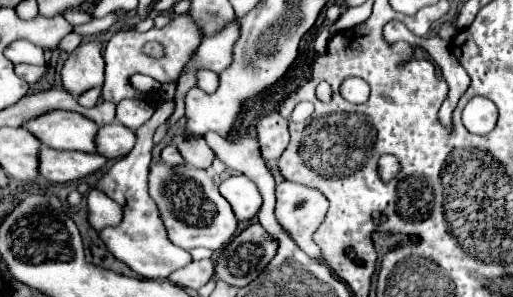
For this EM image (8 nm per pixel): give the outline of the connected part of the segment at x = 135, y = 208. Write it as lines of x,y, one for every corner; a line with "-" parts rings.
166,101
160,109
156,109
154,117
148,121
148,125
142,125
142,129
136,131
136,147
122,157
120,161
114,163
114,167
98,181
98,189
102,189
110,199
114,199
116,203
120,203
124,207
124,221
118,227
106,227
100,231
102,241
106,243
108,251
124,261
132,271
140,273
146,279
166,279
168,275
172,275
176,269
186,267
192,257
188,251
184,251
182,247
176,247
164,229
164,223
160,219
158,207
154,203
154,199
148,195
148,167
150,167
150,151
152,151
152,135
154,129
164,123
174,111
174,103

